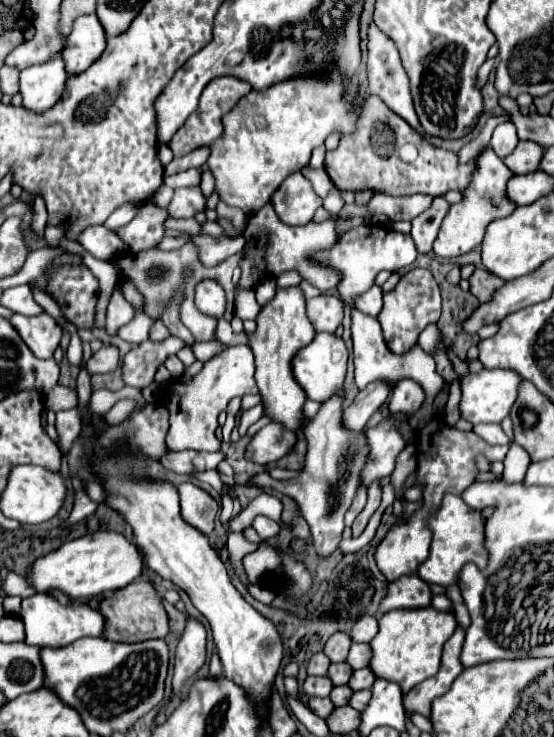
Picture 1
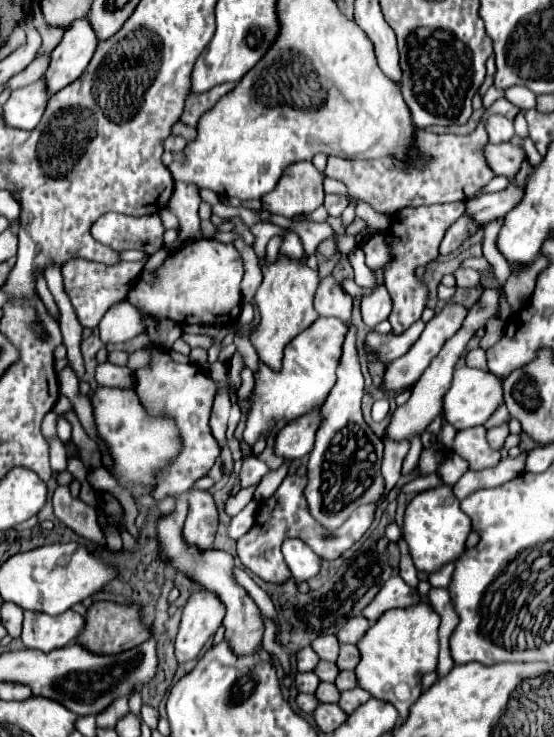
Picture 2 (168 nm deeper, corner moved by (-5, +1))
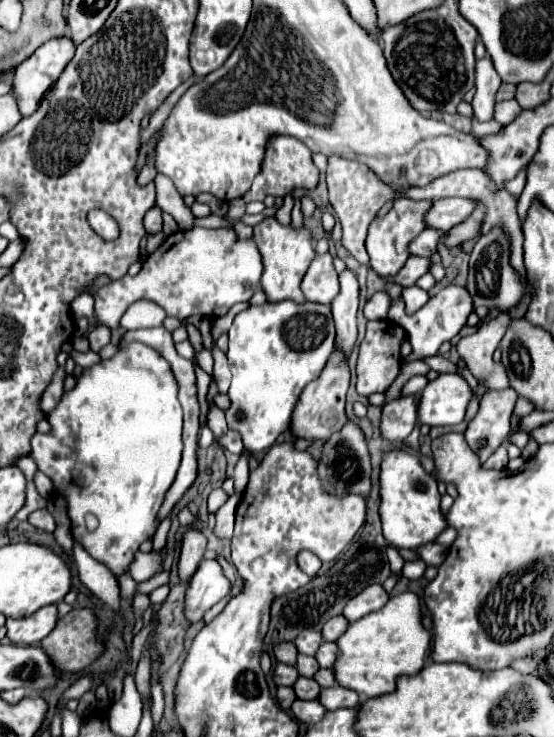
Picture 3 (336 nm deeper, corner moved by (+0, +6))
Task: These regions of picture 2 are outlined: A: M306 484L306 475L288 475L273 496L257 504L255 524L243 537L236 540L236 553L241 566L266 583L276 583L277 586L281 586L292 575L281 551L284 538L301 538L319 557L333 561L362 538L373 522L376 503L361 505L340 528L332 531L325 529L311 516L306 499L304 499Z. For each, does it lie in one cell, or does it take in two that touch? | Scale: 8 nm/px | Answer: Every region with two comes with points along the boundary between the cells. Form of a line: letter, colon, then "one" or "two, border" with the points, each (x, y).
A: one

